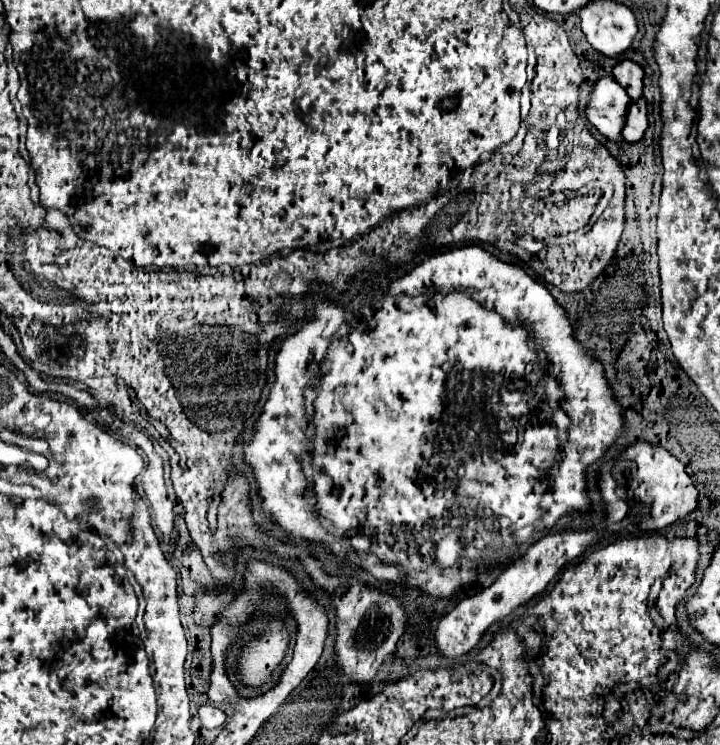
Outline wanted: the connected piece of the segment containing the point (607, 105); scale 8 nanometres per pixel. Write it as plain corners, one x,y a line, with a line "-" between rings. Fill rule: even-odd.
603,77
595,83
587,105
587,119
609,141
623,143
623,127
627,121
631,99
613,77

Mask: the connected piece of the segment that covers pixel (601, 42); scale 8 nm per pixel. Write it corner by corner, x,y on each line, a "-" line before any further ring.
589,1
579,17
587,41
605,57
623,55
639,31
631,9
615,1

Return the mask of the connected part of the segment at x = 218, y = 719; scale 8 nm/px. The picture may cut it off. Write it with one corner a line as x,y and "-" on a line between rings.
201,705
197,715
199,715
199,721
205,729
219,729
225,721
225,713
213,705

